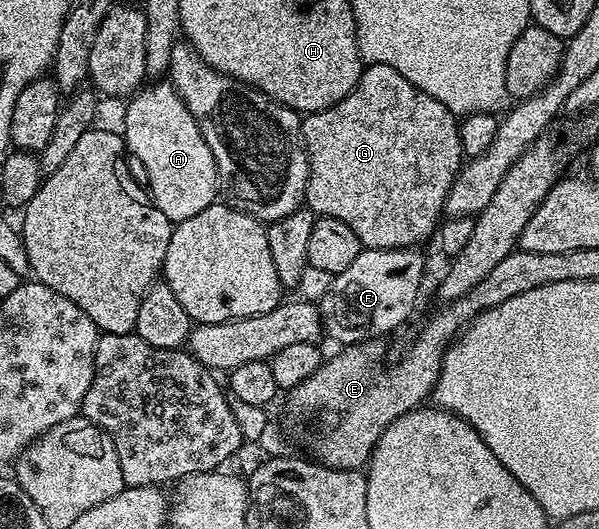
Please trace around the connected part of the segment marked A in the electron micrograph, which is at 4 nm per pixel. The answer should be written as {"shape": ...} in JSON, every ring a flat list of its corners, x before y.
{"shape":[[157,80,138,89,128,99,127,105,123,142,128,153,141,161,145,169,144,181,157,210,163,212,170,223,176,224,196,216,203,212,203,208,218,201,215,156,211,156,211,148,207,148,207,140,203,140,203,132,199,132,199,124,195,124,195,116,187,112,187,104,183,104,172,82]]}

